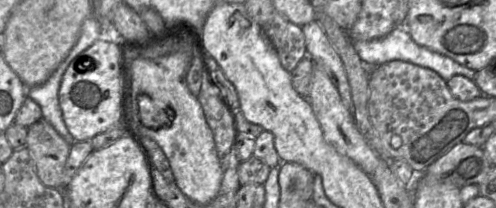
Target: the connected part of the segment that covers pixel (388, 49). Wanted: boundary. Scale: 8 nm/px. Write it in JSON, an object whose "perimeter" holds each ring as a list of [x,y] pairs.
{"perimeter":[[[395,27],[388,35],[383,38],[374,39],[371,41],[352,41],[353,46],[359,57],[365,65],[378,66],[389,61],[398,60],[410,62],[418,66],[429,68],[435,71],[445,81],[456,75],[461,75],[471,80],[474,79],[476,71],[468,67],[460,65],[450,57],[439,54],[428,48],[417,44],[407,31],[406,27]]]}

